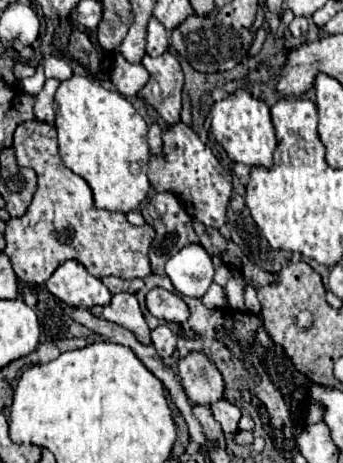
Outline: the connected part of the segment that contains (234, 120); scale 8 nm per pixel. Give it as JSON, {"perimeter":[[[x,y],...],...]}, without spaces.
{"perimeter":[[[237,90],[235,94],[229,94],[227,98],[215,102],[211,108],[211,116],[213,116],[211,132],[233,162],[241,162],[247,166],[265,166],[265,168],[273,164],[277,138],[269,114],[269,106],[263,100],[255,98],[247,90]]]}

